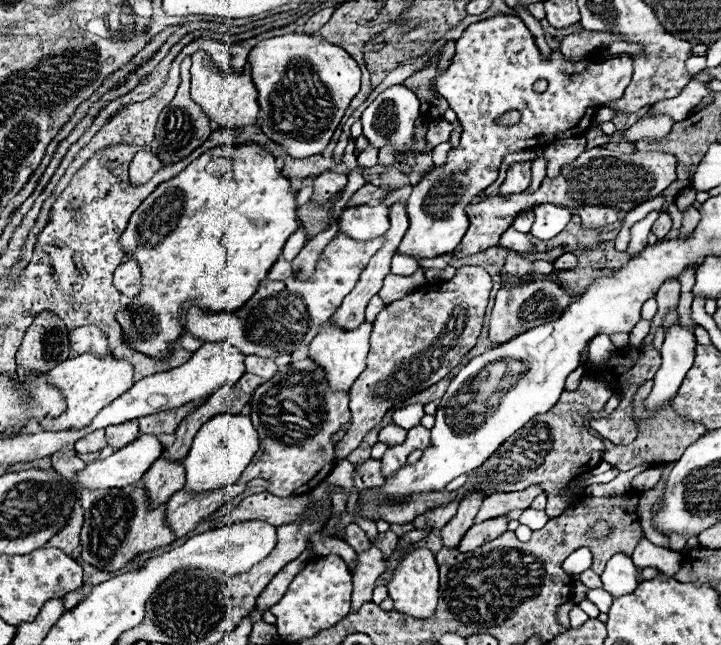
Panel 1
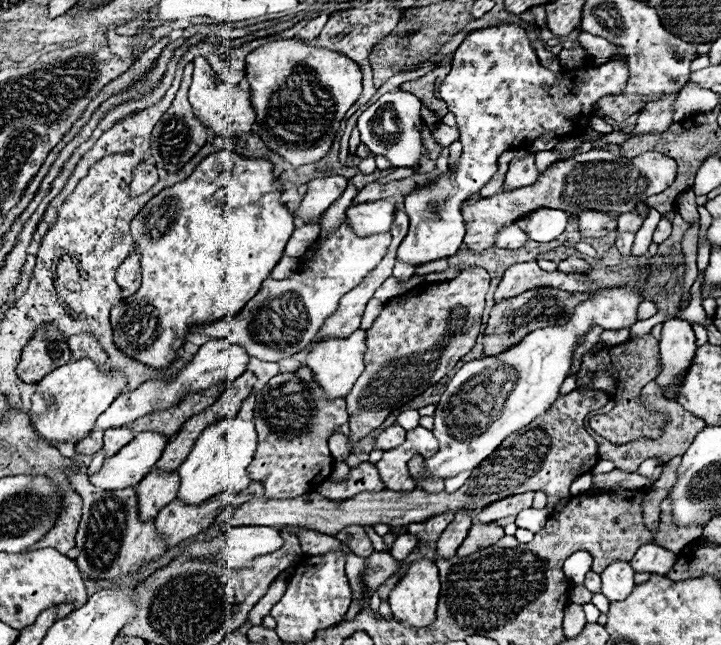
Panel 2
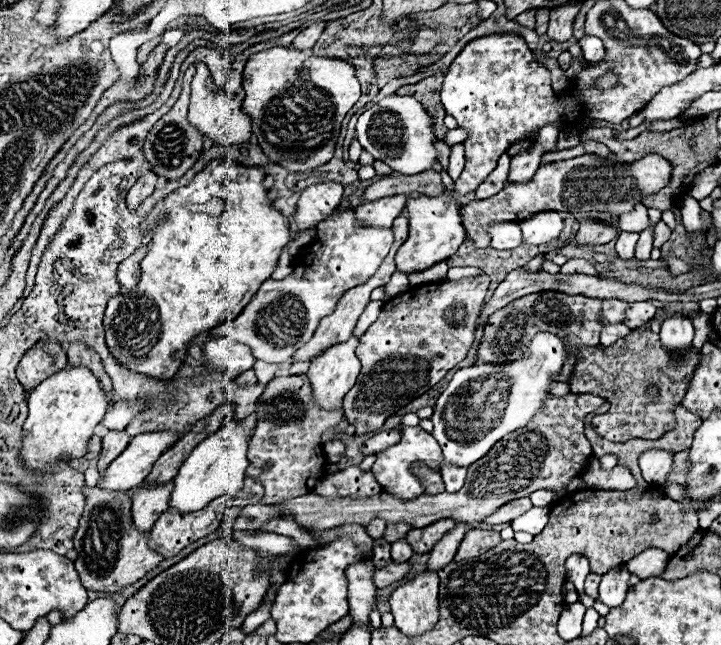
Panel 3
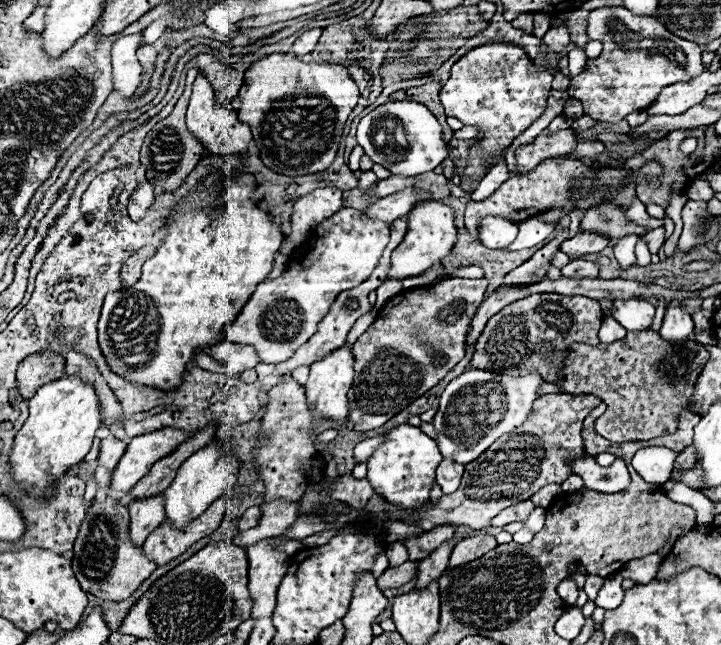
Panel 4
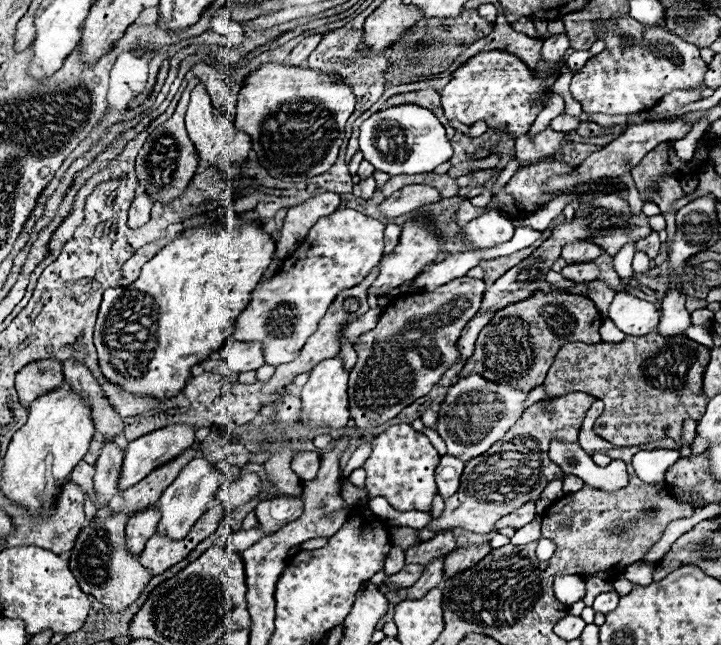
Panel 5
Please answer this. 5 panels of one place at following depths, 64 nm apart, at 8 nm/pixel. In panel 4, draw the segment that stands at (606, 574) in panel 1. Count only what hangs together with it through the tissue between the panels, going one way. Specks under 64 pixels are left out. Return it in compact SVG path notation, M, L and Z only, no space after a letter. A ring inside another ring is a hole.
M616 572L612 576L608 576L604 580L604 586L600 588L598 592L598 598L594 600L594 604L598 608L604 608L604 610L614 610L618 608L618 604L622 602L622 596L624 596L624 590L622 590L622 574Z

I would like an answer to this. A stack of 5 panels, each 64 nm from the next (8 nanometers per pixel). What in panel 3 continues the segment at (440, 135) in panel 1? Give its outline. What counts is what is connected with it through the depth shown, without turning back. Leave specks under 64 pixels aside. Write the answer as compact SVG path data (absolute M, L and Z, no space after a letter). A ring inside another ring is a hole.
M456 128L456 130L448 130L448 132L446 132L446 140L444 140L444 142L446 142L448 146L454 146L454 144L464 142L468 136L470 136L468 130L464 130L464 128Z

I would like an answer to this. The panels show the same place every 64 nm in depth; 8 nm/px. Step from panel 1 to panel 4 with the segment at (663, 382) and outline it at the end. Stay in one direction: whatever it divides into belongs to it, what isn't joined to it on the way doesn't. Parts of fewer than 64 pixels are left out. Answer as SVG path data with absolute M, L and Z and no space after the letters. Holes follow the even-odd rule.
M672 300L666 306L666 314L662 320L662 328L658 330L664 340L688 340L694 332L694 324L690 314L682 308L680 300Z

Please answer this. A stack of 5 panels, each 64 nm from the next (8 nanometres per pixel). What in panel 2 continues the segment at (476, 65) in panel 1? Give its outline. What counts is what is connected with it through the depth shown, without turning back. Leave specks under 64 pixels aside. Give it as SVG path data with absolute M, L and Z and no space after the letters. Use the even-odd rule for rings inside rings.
M502 24L468 34L454 54L450 74L440 84L440 96L446 102L448 110L456 114L458 130L462 134L462 158L456 172L450 170L446 176L438 176L438 182L430 184L430 188L420 188L418 192L404 198L404 212L408 210L410 230L398 248L398 260L410 266L422 266L440 258L454 256L464 240L464 218L460 208L468 196L476 194L490 180L490 176L494 176L498 156L506 150L528 146L528 142L534 142L542 132L556 132L558 136L576 136L586 128L594 100L620 92L626 86L626 80L628 70L622 60L610 60L602 66L582 66L566 72L564 78L556 78L548 68L538 64L538 58L530 46L526 32L516 24Z

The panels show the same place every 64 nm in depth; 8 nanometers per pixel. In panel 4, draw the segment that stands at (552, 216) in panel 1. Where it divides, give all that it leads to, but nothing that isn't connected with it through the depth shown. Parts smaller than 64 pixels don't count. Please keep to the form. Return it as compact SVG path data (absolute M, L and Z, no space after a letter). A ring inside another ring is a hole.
M530 218L530 220L522 220L518 222L518 236L516 240L508 246L510 252L516 252L516 250L524 250L524 248L532 248L540 242L544 242L550 234L556 232L556 224L544 224L536 218Z

